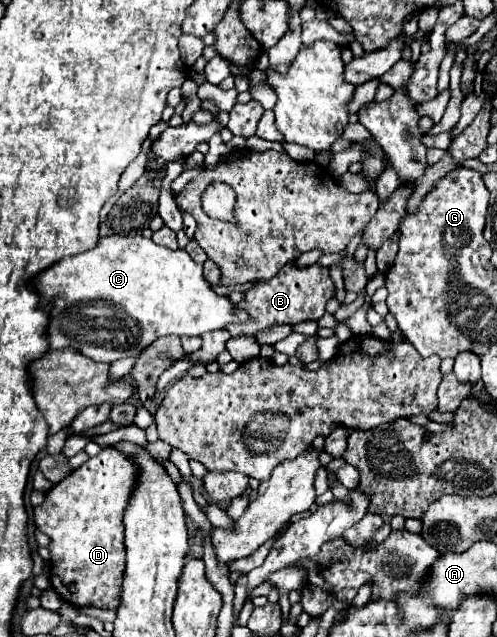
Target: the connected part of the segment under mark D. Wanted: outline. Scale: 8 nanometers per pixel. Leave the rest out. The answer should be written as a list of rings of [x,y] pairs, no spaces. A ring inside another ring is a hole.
[[[104,447],[96,457],[90,457],[80,469],[72,471],[60,483],[56,483],[42,505],[34,509],[34,525],[38,531],[50,537],[50,583],[64,603],[74,607],[100,607],[118,609],[122,591],[122,573],[126,569],[126,549],[124,549],[124,525],[122,515],[126,501],[136,485],[138,469],[134,459],[116,451],[114,447]]]

